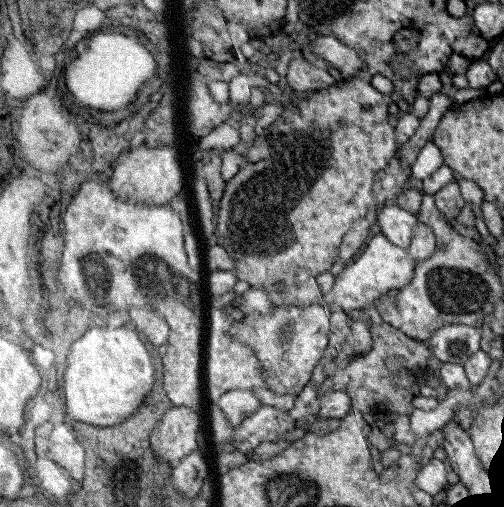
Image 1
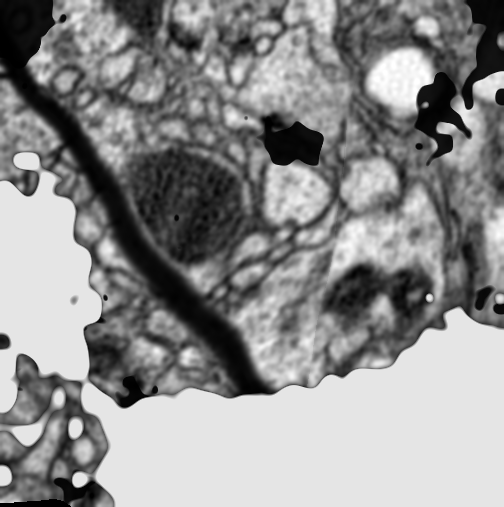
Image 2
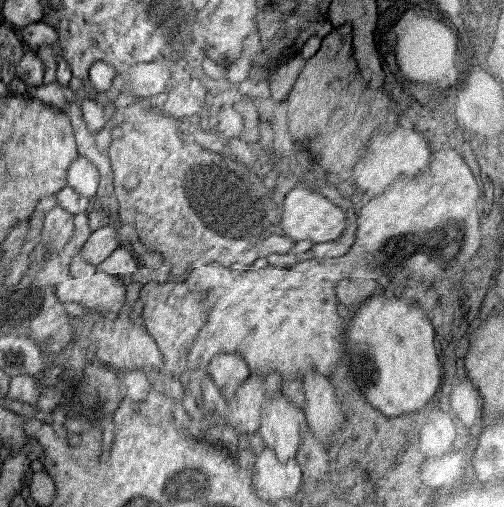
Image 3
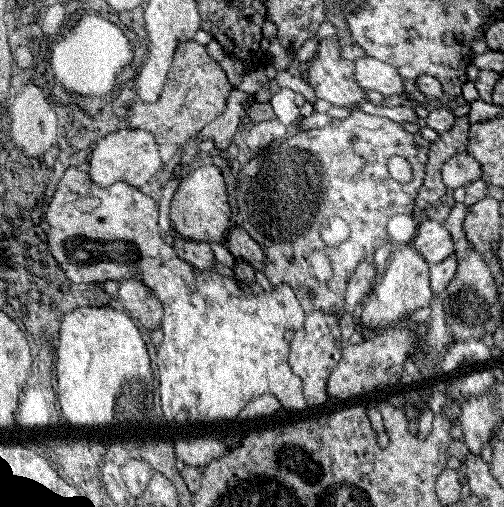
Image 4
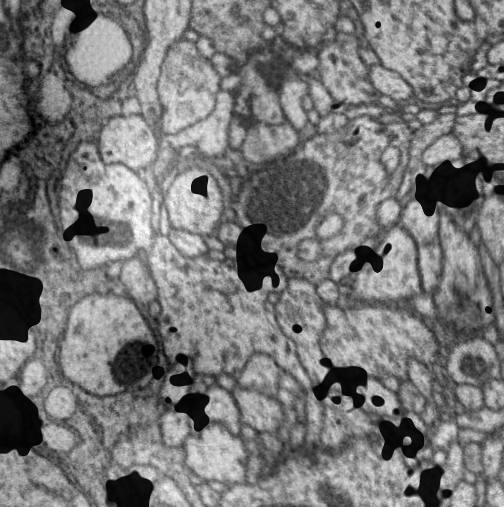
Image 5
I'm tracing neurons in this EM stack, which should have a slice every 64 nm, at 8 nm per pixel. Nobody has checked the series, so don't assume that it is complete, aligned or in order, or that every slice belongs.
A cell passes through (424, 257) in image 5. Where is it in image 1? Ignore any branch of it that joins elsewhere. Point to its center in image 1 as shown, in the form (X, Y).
(423, 243)

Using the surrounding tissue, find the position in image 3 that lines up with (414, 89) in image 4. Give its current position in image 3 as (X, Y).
(113, 84)

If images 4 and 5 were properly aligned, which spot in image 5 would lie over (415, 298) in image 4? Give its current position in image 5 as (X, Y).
(406, 283)

